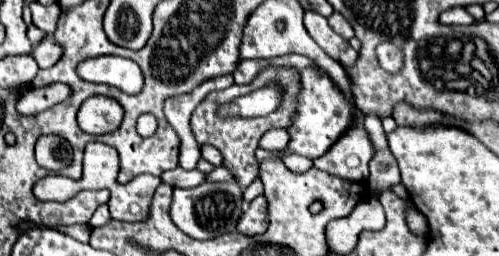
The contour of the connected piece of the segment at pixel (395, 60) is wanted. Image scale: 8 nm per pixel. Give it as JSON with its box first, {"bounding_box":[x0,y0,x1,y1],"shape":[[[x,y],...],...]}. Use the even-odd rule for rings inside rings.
{"bounding_box":[378,42,402,72],"shape":[[[384,42],[378,46],[378,60],[380,60],[380,66],[388,72],[398,72],[398,68],[402,68],[402,52],[390,44],[390,42]]]}

